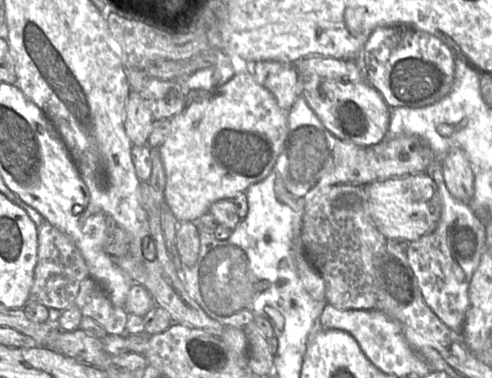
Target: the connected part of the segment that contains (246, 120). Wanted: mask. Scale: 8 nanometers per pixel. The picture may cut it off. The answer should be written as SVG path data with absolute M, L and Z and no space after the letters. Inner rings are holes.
M248 70L239 71L217 88L187 92L184 108L170 119L170 132L158 147L166 175L164 204L179 223L196 222L200 216L209 213L214 202L232 200L270 174L288 134L287 112L277 104L270 91L256 82Z

